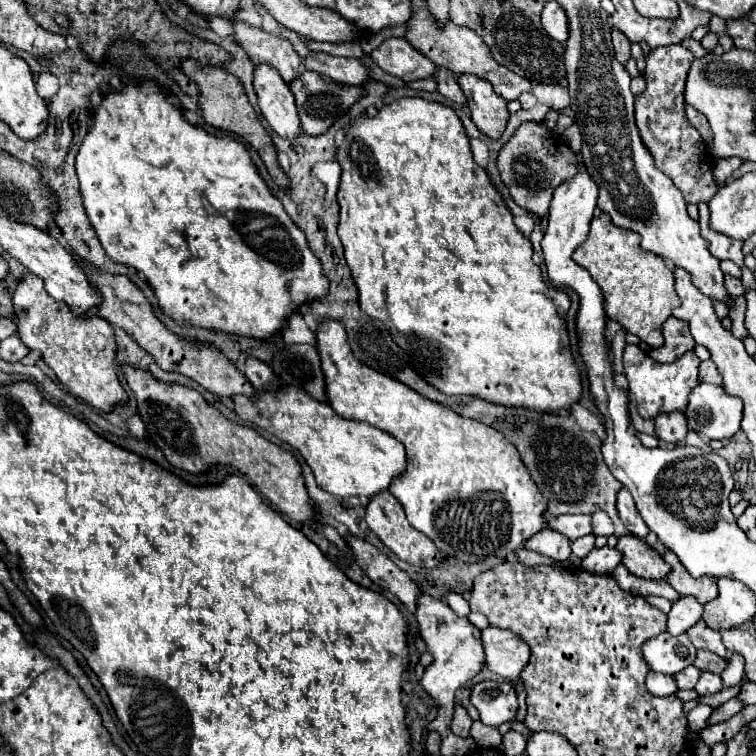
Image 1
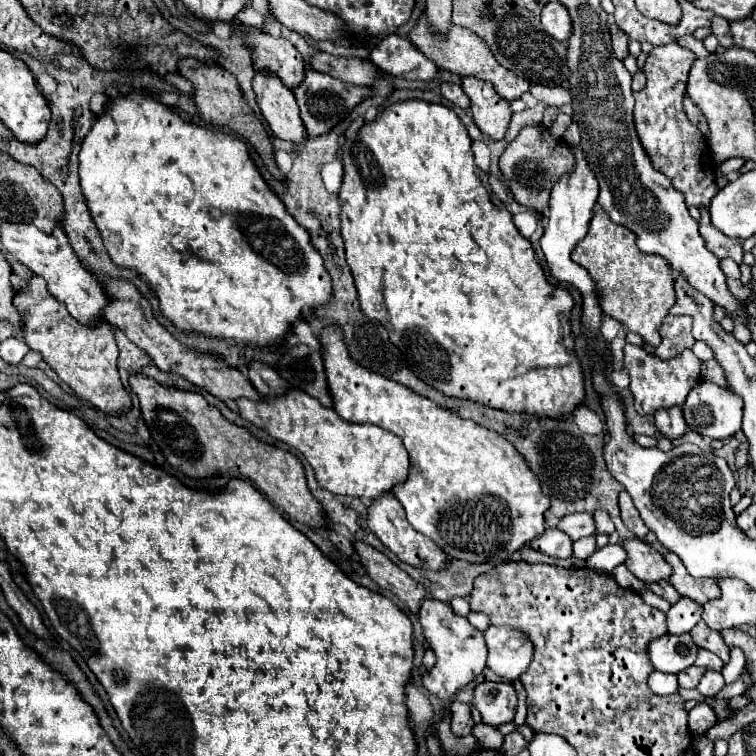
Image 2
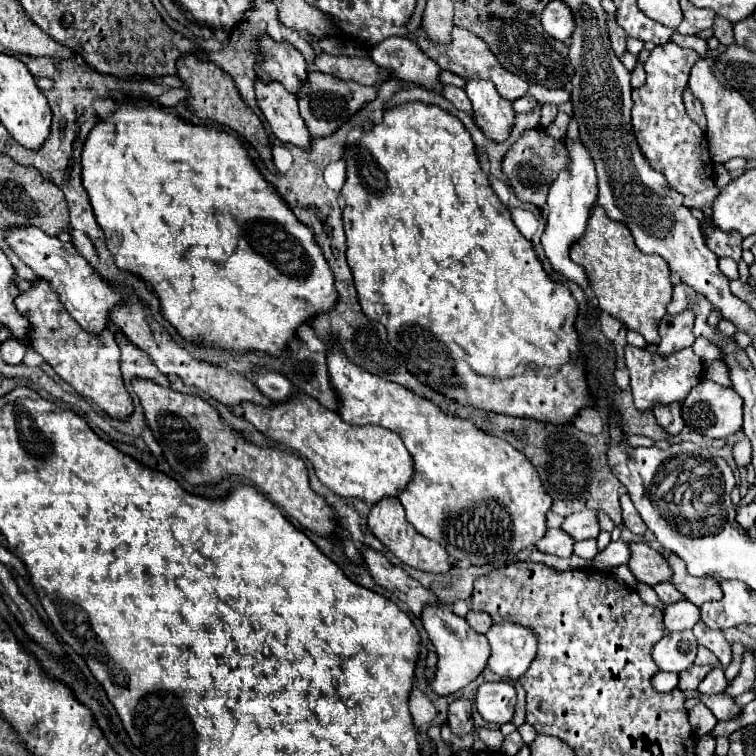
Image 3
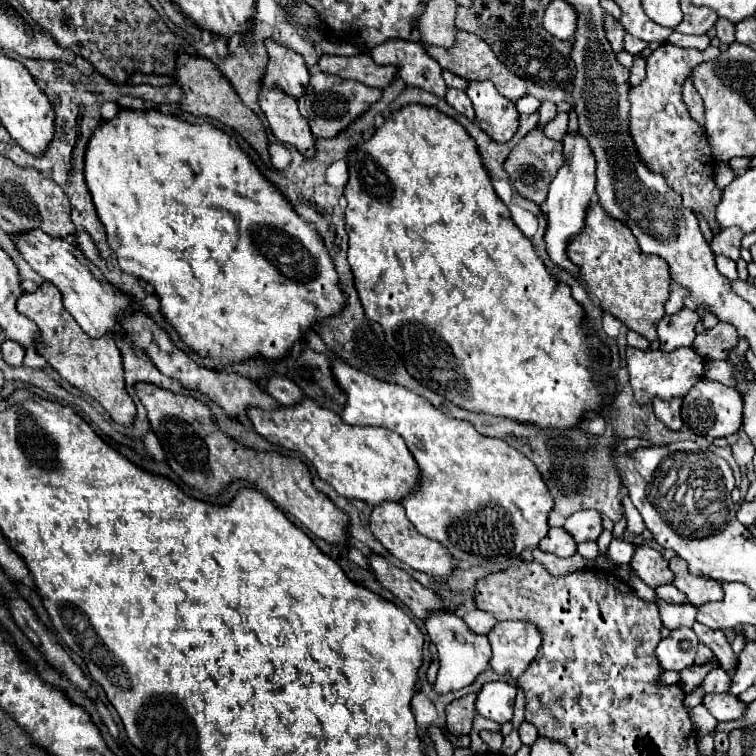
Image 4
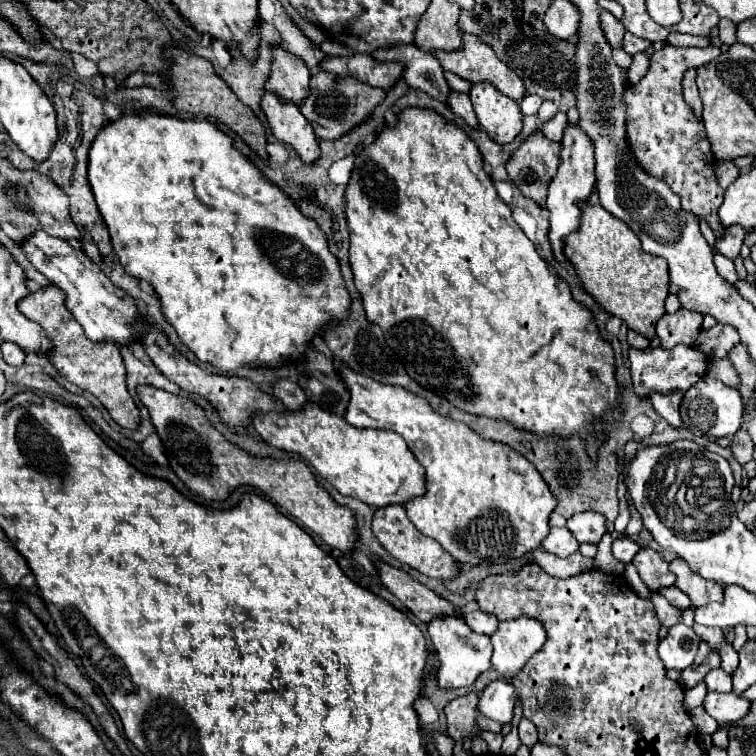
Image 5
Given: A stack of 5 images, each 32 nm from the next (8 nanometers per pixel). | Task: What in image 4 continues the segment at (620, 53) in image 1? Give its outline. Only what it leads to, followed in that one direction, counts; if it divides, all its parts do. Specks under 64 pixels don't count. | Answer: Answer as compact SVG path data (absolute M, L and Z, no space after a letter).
M606 14L606 18L604 18L604 26L606 26L606 36L608 36L610 44L612 44L612 50L616 54L622 52L624 50L624 36L626 36L624 28L610 14Z

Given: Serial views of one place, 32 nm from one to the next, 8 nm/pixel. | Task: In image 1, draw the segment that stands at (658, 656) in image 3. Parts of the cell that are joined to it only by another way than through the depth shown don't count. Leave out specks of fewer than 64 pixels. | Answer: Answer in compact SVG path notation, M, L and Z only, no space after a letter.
M662 632L642 644L642 654L652 672L674 676L694 662L696 648L686 634L672 636Z

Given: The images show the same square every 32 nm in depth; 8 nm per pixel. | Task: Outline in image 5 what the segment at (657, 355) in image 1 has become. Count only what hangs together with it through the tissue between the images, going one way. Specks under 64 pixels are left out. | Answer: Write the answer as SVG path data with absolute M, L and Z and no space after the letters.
M678 310L676 314L664 314L656 324L656 334L662 348L674 348L676 344L692 346L700 334L702 314L692 310Z

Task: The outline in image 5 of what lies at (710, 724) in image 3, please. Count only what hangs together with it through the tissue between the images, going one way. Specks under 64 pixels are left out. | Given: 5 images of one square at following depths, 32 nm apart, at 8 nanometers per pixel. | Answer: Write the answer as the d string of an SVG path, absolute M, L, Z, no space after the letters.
M702 706L694 708L690 712L690 716L692 716L692 722L696 724L700 734L714 734L716 732L716 720L712 720L712 716L708 716Z

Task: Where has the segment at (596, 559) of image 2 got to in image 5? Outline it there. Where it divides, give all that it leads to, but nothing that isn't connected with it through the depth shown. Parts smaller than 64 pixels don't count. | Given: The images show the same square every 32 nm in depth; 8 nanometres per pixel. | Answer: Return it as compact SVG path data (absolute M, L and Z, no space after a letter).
M616 538L616 540L612 542L612 556L614 556L616 560L624 562L624 564L632 562L632 558L634 558L634 554L636 554L638 550L640 550L640 544L636 544L636 542L628 540L628 538Z

